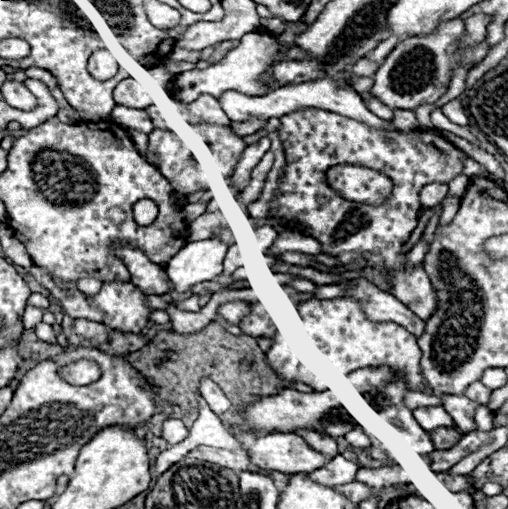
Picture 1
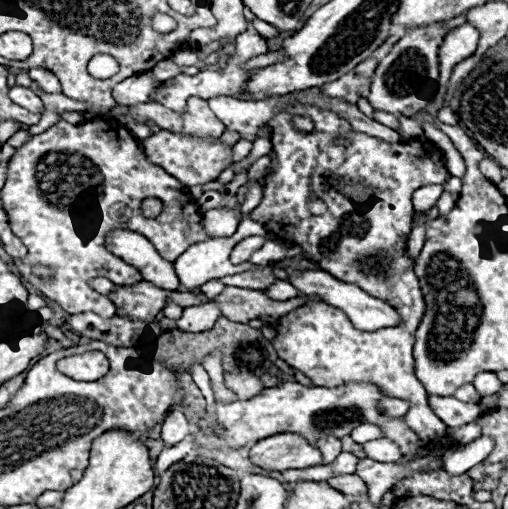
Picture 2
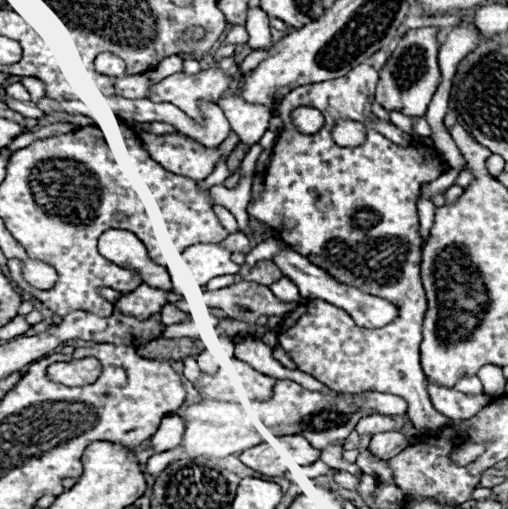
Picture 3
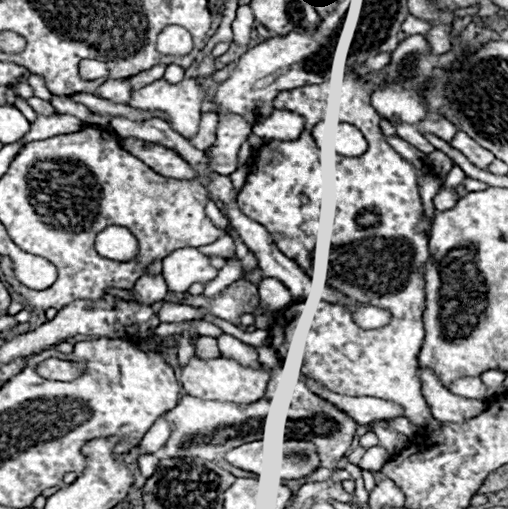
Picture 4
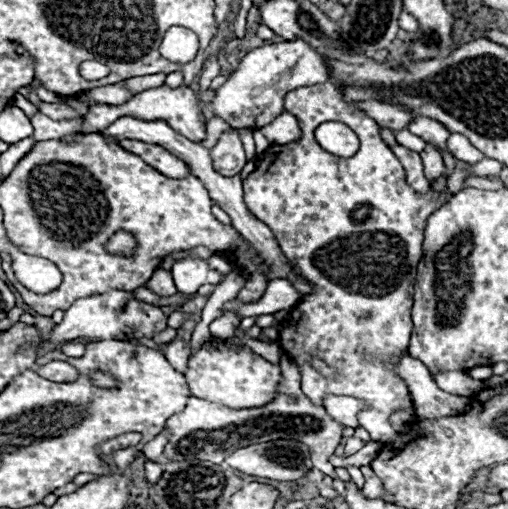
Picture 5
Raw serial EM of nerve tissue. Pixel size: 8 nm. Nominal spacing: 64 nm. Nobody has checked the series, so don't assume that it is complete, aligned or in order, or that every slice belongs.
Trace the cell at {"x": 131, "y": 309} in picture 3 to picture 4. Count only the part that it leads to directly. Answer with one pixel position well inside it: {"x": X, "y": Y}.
{"x": 149, "y": 290}

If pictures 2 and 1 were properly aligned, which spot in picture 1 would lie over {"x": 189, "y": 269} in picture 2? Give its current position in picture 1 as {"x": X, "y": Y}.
{"x": 181, "y": 275}

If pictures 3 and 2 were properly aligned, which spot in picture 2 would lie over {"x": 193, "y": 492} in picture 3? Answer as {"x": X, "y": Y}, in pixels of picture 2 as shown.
{"x": 194, "y": 491}

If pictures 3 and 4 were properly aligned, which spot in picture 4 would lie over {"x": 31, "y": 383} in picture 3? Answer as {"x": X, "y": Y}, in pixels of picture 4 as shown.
{"x": 29, "y": 378}

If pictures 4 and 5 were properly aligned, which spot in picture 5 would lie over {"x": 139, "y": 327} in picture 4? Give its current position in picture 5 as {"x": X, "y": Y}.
{"x": 149, "y": 329}

